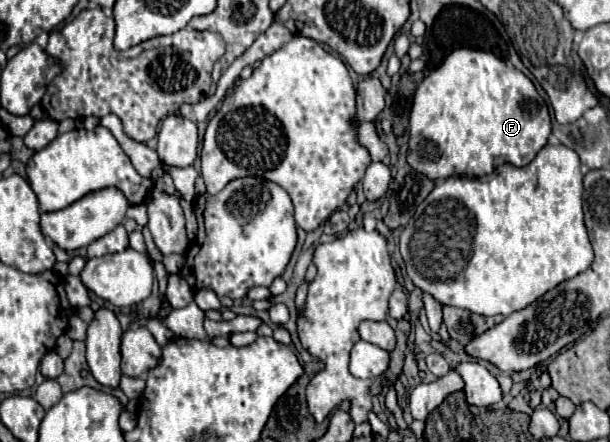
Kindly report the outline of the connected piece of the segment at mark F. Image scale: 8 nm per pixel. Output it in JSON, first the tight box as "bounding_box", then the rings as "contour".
{"bounding_box":[407,49,551,179],"contour":[[[455,49],[453,53],[449,53],[449,57],[443,61],[441,67],[437,67],[431,75],[427,75],[421,85],[417,87],[415,91],[415,97],[413,97],[413,109],[411,109],[411,115],[409,115],[409,153],[407,153],[407,161],[409,165],[431,177],[431,179],[447,179],[451,175],[489,175],[497,165],[503,165],[503,163],[511,163],[515,167],[523,167],[523,165],[529,165],[535,155],[539,153],[539,149],[543,149],[547,145],[547,137],[551,133],[551,119],[549,119],[549,111],[547,111],[547,105],[545,101],[539,97],[535,85],[531,83],[529,77],[525,77],[519,69],[515,69],[511,63],[495,57],[493,53],[487,53],[487,51],[475,51],[475,49]]]}

